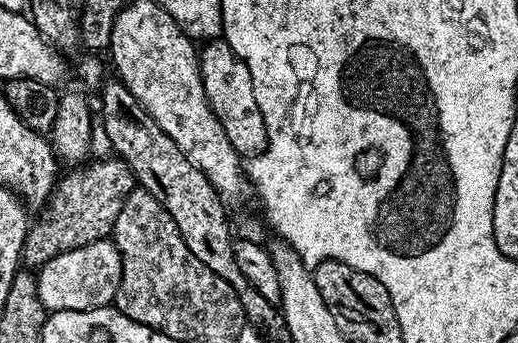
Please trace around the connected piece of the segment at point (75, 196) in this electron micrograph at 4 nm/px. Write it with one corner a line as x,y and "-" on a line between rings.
111,155
109,159
93,161
74,168
77,170
70,176
64,174
56,182
55,195
40,210
36,221
34,218
28,226
22,255
26,266
44,265
58,253
75,250
77,246
84,246
85,243
104,240
114,232
121,207
124,206
128,195
137,187
137,182
128,164
116,156

